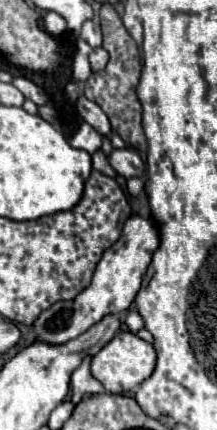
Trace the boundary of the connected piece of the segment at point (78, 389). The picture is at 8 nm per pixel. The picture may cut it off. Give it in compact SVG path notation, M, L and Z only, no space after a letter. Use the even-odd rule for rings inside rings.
M85 356L81 366L73 372L71 376L71 390L73 390L73 402L77 404L83 396L89 396L89 394L101 394L105 392L105 388L91 376L91 370L89 370L89 364L91 364L91 358L93 356Z

